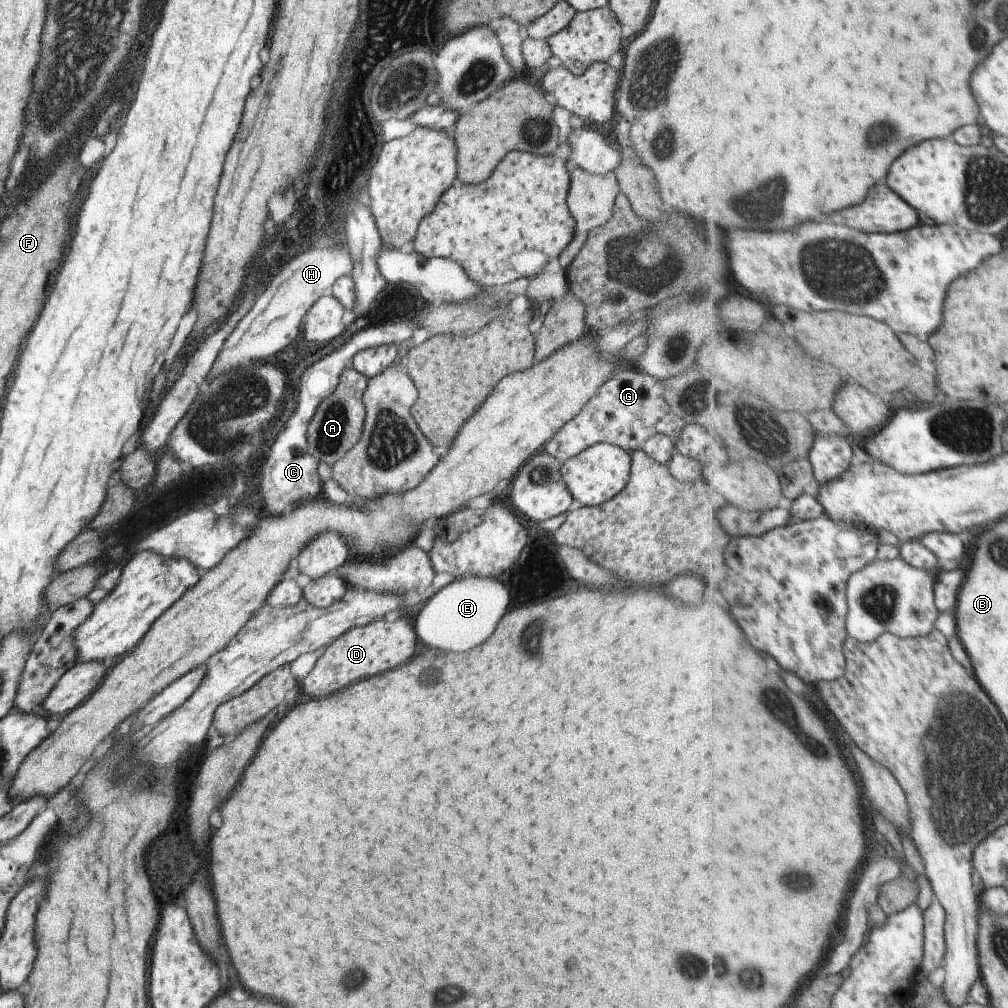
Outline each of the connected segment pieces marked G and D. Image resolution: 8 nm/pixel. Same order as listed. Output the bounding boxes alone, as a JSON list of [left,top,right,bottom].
[[542,367,685,465],[300,613,416,698]]

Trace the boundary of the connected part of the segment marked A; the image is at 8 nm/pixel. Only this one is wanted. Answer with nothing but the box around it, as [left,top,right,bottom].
[305,369,368,467]

